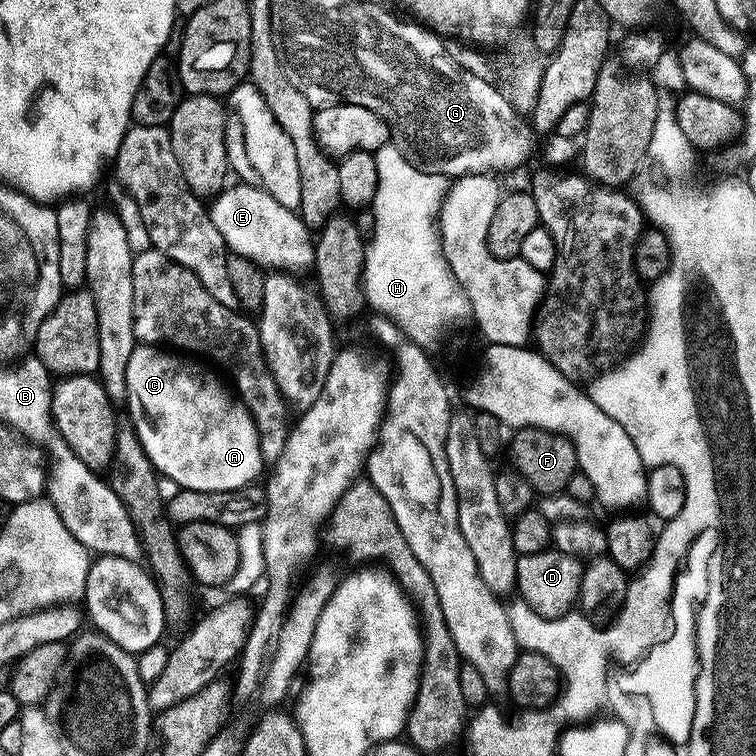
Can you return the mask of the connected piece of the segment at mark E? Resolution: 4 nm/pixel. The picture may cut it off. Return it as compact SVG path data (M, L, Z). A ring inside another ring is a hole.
M255 183L232 186L225 187L208 208L208 216L218 226L229 253L250 258L268 270L300 270L296 268L307 264L309 267L314 260L314 240L299 215Z

